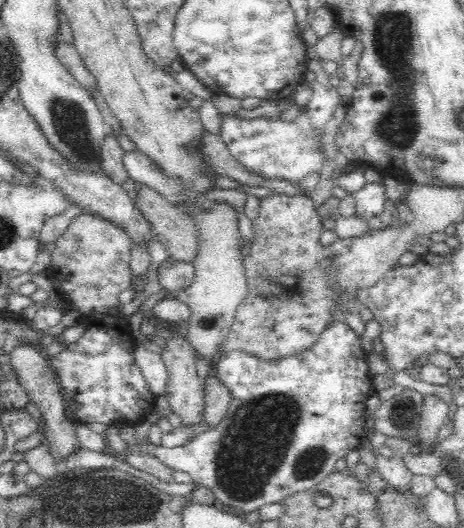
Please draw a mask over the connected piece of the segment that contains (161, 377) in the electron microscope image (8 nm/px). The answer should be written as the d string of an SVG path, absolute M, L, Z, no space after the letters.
M141 344L136 347L133 359L141 370L150 392L156 397L160 396L164 391L167 379L162 355L147 351Z

